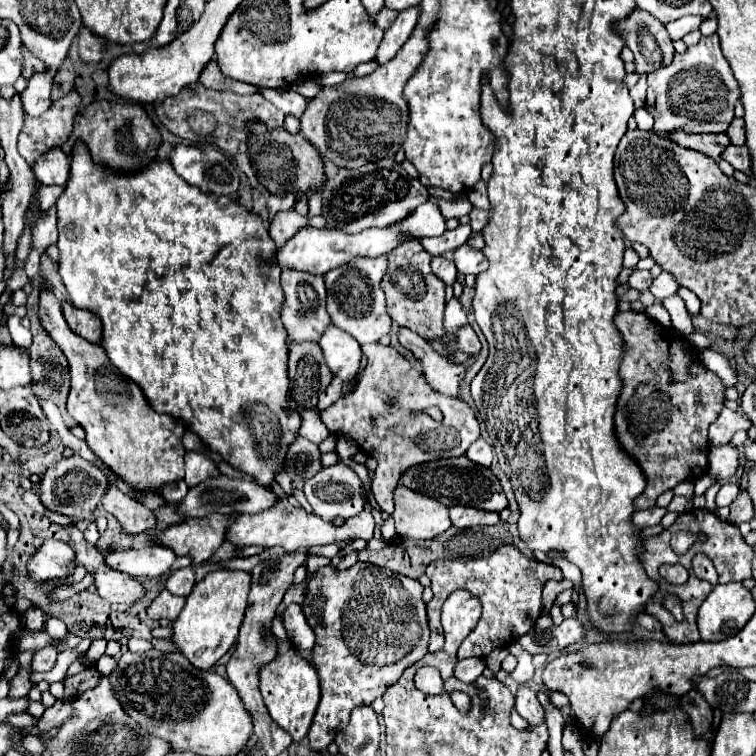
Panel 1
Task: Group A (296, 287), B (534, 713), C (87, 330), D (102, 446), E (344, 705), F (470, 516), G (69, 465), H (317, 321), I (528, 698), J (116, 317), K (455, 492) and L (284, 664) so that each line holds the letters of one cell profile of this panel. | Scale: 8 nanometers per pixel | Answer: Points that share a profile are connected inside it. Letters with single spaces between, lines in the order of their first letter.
A H
B I
C
D
E
F
G
J
K
L

